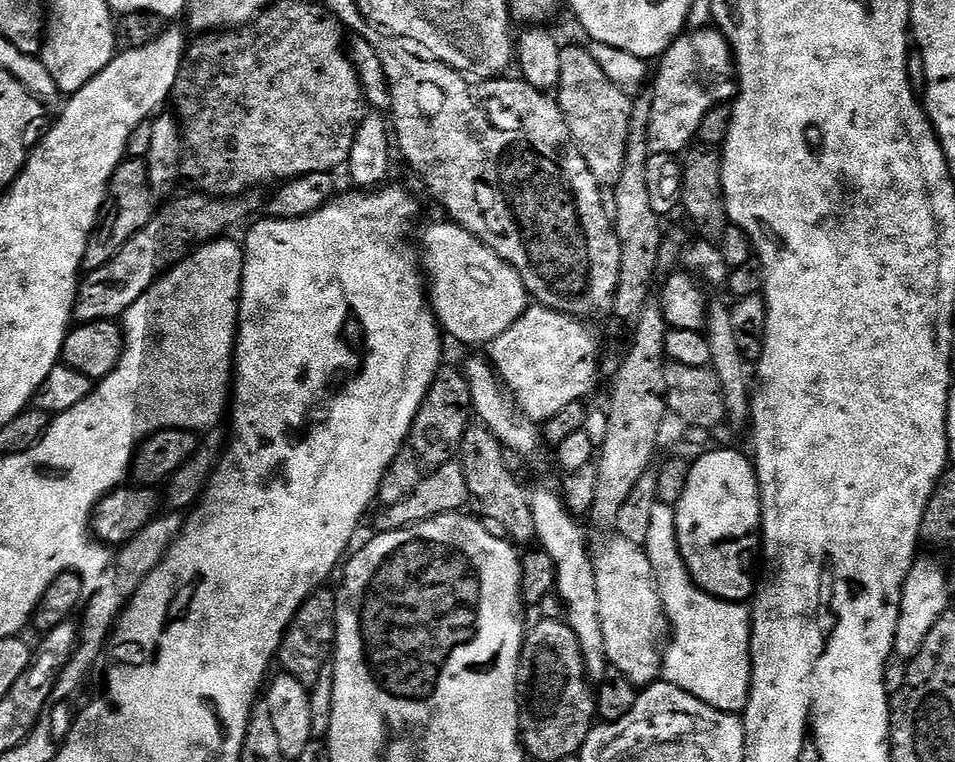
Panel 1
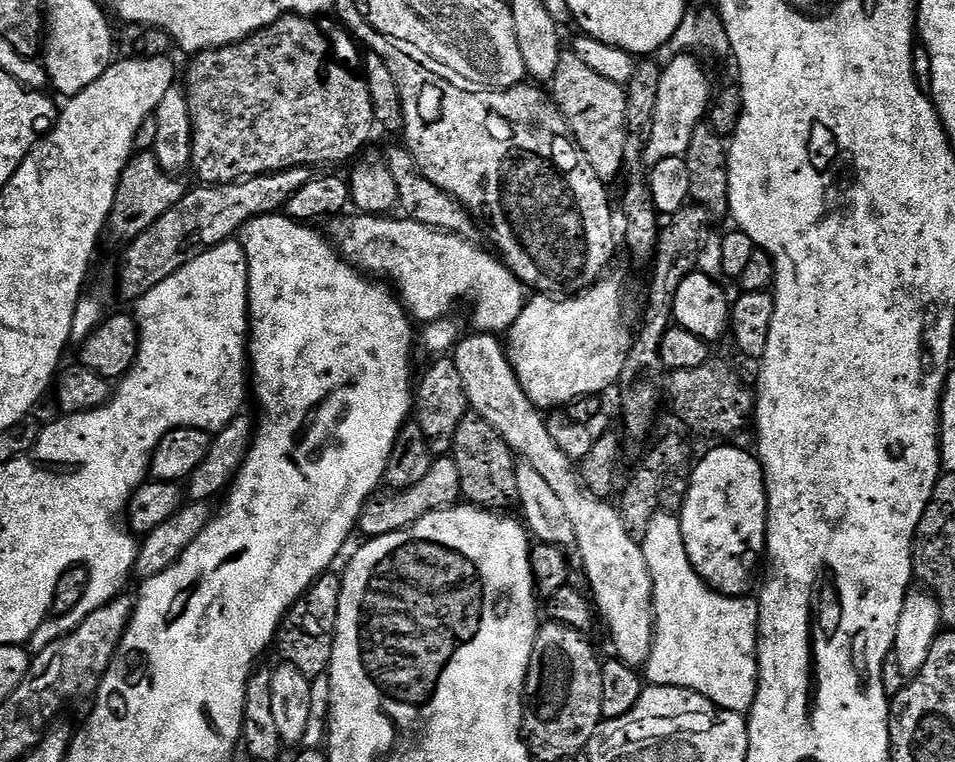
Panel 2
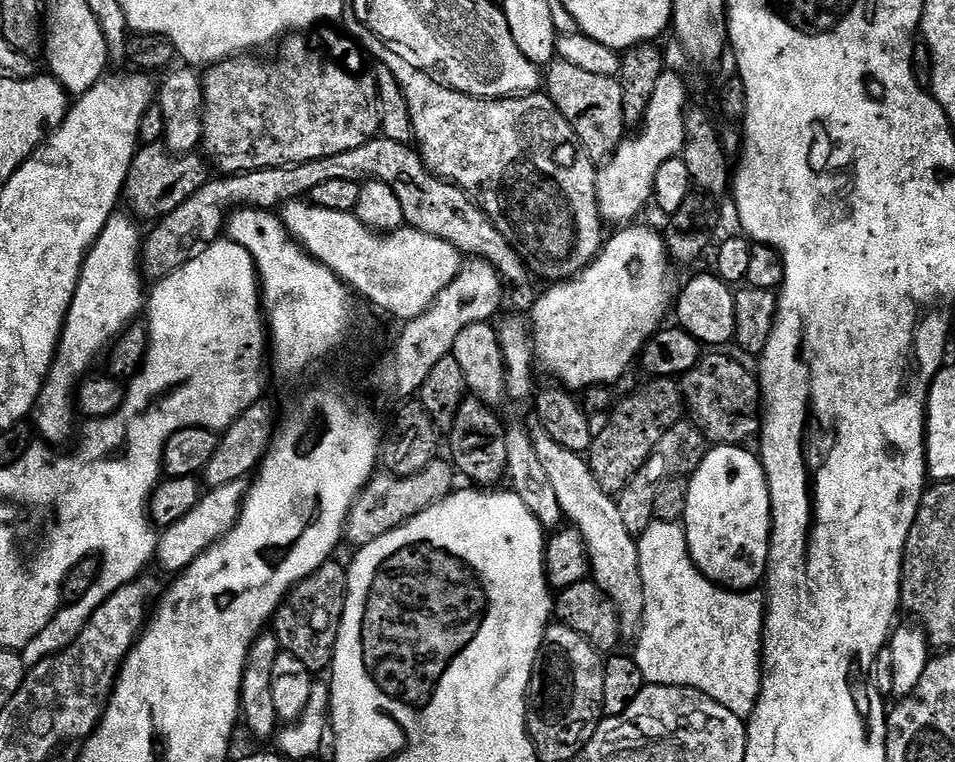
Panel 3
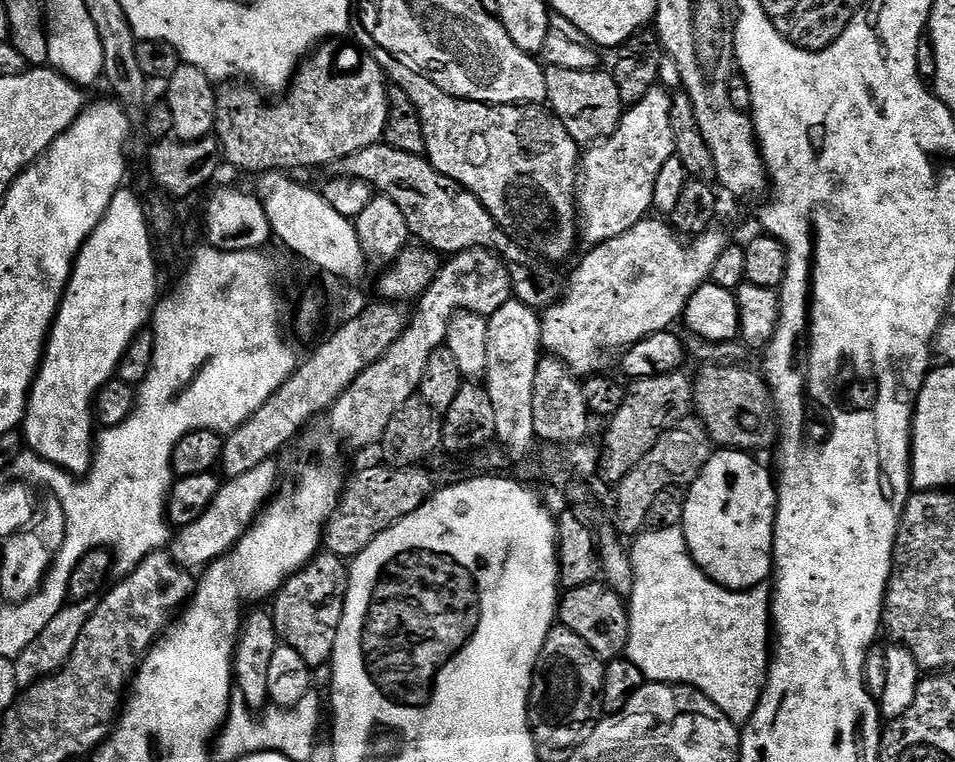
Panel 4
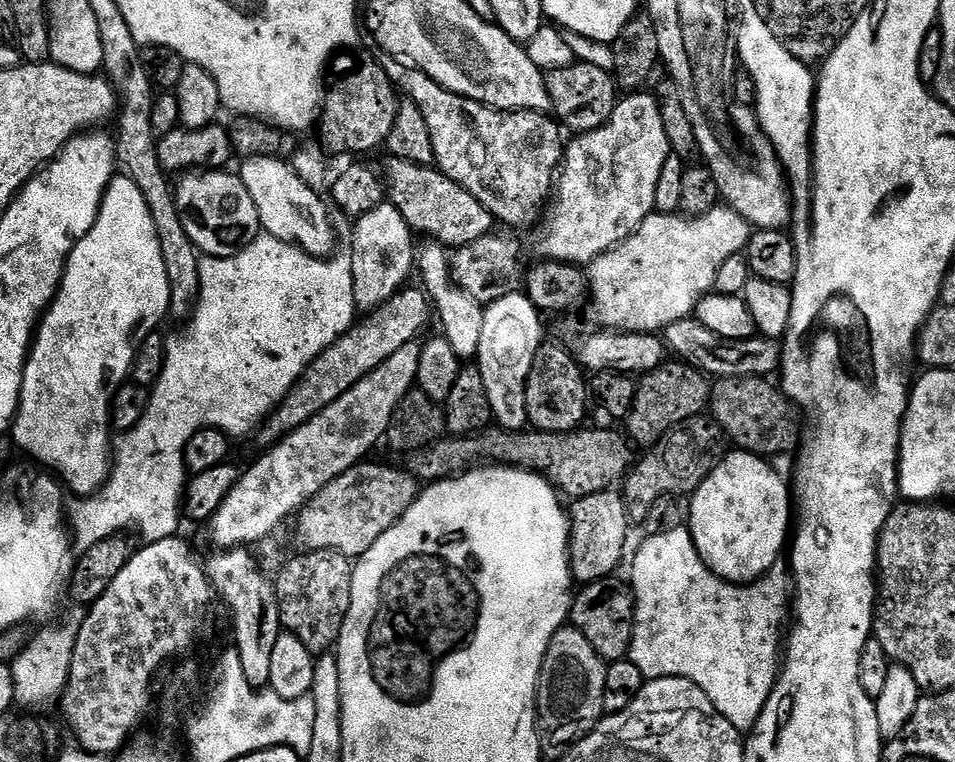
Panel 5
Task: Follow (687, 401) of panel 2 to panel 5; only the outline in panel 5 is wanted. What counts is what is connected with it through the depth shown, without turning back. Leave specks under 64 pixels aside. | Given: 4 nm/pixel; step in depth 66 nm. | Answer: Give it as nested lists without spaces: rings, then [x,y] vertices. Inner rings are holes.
[[[747,376],[746,378],[738,378],[737,380],[717,379],[712,384],[712,399],[710,401],[711,419],[719,424],[725,437],[729,441],[736,443],[737,449],[751,452],[754,456],[763,456],[765,458],[773,458],[779,452],[788,452],[797,447],[802,440],[802,424],[796,421],[798,417],[797,409],[791,400],[784,395],[779,387],[772,385],[773,381],[768,378],[759,376]]]

